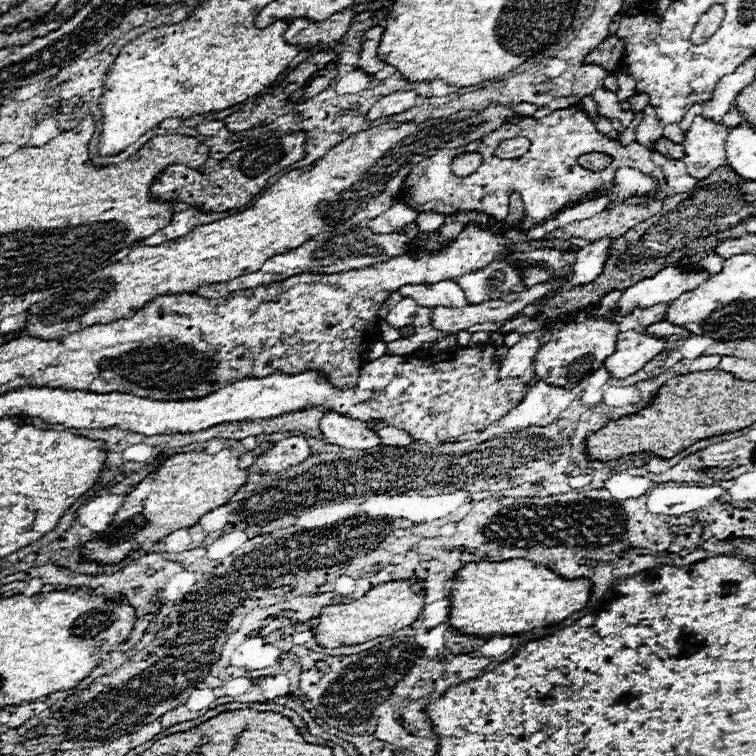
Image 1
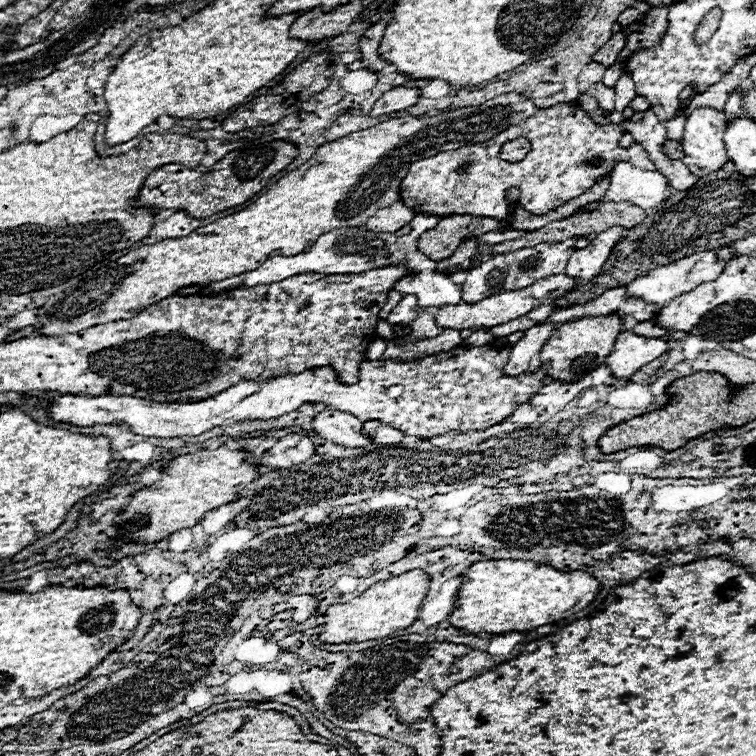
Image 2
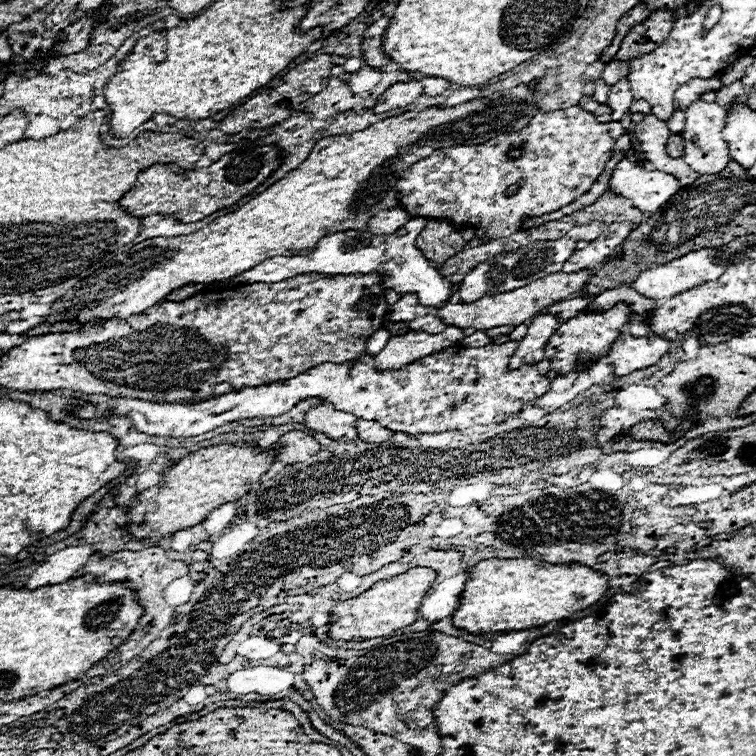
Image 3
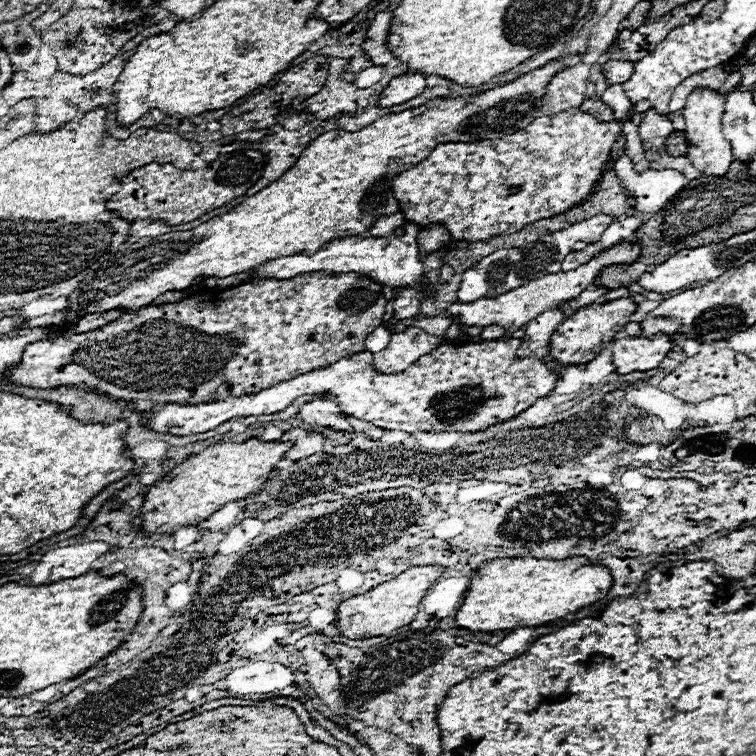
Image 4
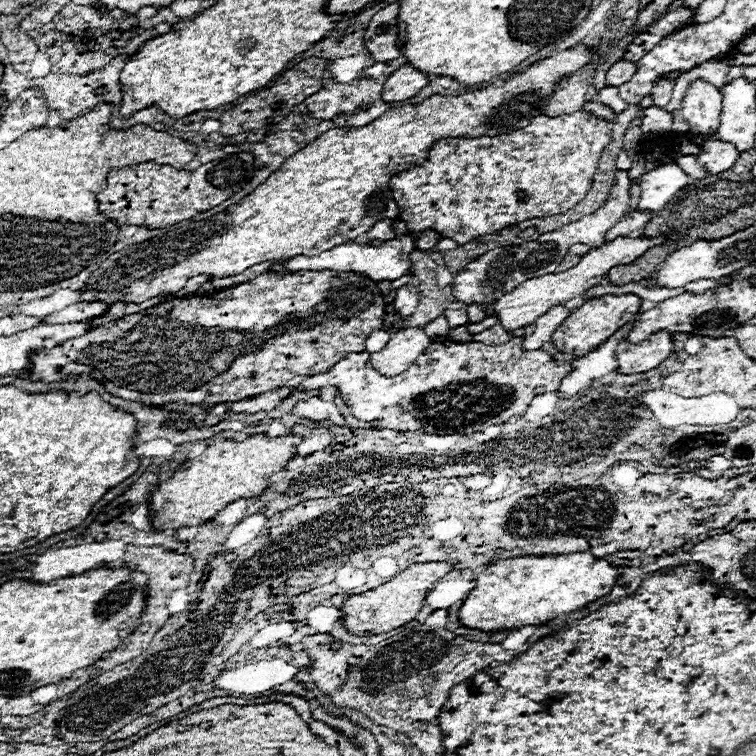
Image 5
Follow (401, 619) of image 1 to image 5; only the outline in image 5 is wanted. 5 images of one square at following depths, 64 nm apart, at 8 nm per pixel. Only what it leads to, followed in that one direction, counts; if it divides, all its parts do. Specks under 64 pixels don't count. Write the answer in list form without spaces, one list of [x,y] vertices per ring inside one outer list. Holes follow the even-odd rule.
[[[428,562],[428,564],[412,564],[398,576],[394,576],[390,582],[380,584],[374,590],[350,596],[342,606],[342,624],[344,628],[354,636],[374,636],[390,632],[410,620],[416,618],[416,614],[422,610],[422,602],[430,588],[452,570],[452,564],[448,562]]]

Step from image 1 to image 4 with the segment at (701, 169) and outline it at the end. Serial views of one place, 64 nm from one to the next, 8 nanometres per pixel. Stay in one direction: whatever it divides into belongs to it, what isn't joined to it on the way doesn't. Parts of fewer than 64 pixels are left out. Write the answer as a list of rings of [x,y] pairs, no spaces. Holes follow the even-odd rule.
[[[694,90],[682,110],[682,116],[686,120],[684,136],[688,140],[688,152],[686,152],[688,162],[692,162],[700,172],[704,172],[708,176],[722,176],[734,160],[732,148],[730,148],[728,140],[724,140],[724,136],[722,136],[724,98],[718,96],[716,90]]]

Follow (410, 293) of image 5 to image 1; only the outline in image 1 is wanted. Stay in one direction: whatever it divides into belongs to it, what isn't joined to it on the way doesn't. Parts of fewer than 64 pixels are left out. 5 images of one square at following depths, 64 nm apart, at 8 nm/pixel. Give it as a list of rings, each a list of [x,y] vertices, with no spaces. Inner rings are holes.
[[[404,298],[402,302],[398,302],[390,312],[388,316],[384,318],[392,328],[402,328],[402,326],[410,326],[416,318],[416,312],[418,312],[418,304],[416,300],[412,298]]]

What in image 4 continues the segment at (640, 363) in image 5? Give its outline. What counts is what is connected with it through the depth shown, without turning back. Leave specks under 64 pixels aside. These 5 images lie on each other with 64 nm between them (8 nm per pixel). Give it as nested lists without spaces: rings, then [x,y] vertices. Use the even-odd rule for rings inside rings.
[[[654,334],[654,338],[620,338],[612,344],[612,362],[616,374],[644,372],[656,368],[672,348],[672,340],[666,334]]]

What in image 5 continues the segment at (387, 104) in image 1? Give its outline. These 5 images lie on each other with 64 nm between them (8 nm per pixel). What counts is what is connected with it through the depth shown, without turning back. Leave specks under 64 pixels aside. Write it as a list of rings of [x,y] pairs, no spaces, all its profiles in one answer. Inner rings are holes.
[[[402,66],[390,74],[384,84],[382,100],[384,102],[402,102],[416,96],[424,86],[428,86],[428,76],[412,66]]]

